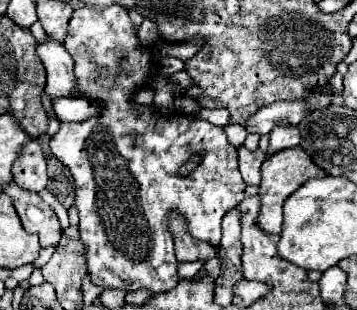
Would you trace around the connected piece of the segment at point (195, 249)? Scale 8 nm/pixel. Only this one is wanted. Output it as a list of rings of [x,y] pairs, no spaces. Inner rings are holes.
[[[171,212],[169,216],[169,230],[173,232],[173,238],[175,238],[175,254],[179,262],[193,262],[199,258],[209,260],[217,254],[215,246],[201,242],[187,232],[185,220],[177,212]]]

